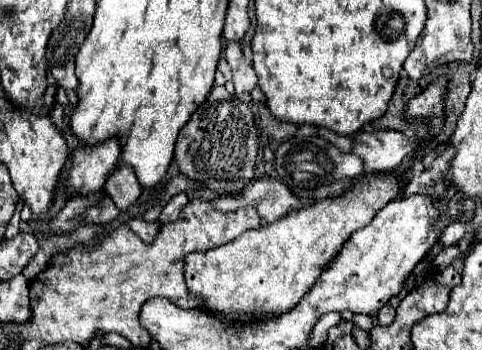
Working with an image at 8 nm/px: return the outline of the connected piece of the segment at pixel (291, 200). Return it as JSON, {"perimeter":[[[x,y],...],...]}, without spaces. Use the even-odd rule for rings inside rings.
{"perimeter":[[[262,177],[256,179],[254,183],[250,183],[240,197],[216,197],[212,199],[214,207],[220,211],[236,211],[244,205],[256,205],[258,207],[258,215],[266,221],[278,221],[282,219],[286,213],[290,213],[292,209],[298,209],[302,205],[312,203],[314,199],[298,199],[292,195],[292,191],[280,183],[274,181],[270,177]]]}

